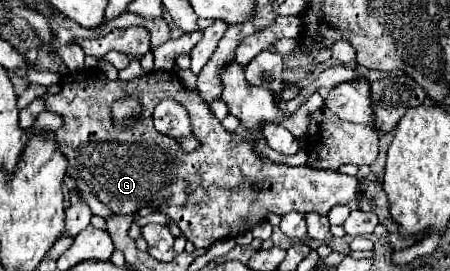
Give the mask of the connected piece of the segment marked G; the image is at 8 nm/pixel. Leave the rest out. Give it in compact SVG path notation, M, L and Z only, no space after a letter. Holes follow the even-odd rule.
M88 68L62 78L62 90L58 94L44 94L46 110L58 112L64 118L64 126L54 132L60 150L68 158L68 176L78 184L78 190L94 194L102 204L106 204L114 214L136 214L138 208L154 208L168 216L196 248L210 248L214 242L238 236L250 230L256 222L264 220L266 214L288 214L288 212L316 212L326 216L334 206L356 204L358 202L358 178L348 176L336 170L314 170L308 166L286 166L274 164L264 156L256 154L254 144L242 140L238 134L228 132L220 120L210 112L210 106L188 88L182 88L182 82L172 72L144 74L130 82L108 80L100 68ZM134 96L144 104L142 120L130 122L126 126L114 126L110 116L110 104L118 98ZM164 98L180 102L192 122L192 132L198 136L200 146L194 152L182 152L178 142L170 136L158 132L152 124L152 112L158 102Z

